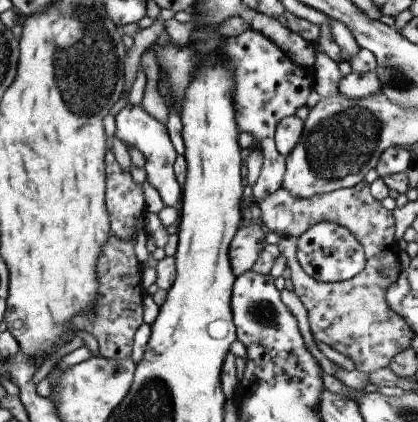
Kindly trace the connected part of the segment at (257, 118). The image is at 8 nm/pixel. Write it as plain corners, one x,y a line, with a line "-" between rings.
250,27
236,37
222,36
222,45
224,57
236,79
236,89
232,95
238,131
253,135
257,149
264,155
260,176
252,186
251,201
260,202
282,187
285,156
276,149
276,127
282,119
296,115
298,109
306,105
308,95
313,90
312,72
292,63
290,57
272,39

